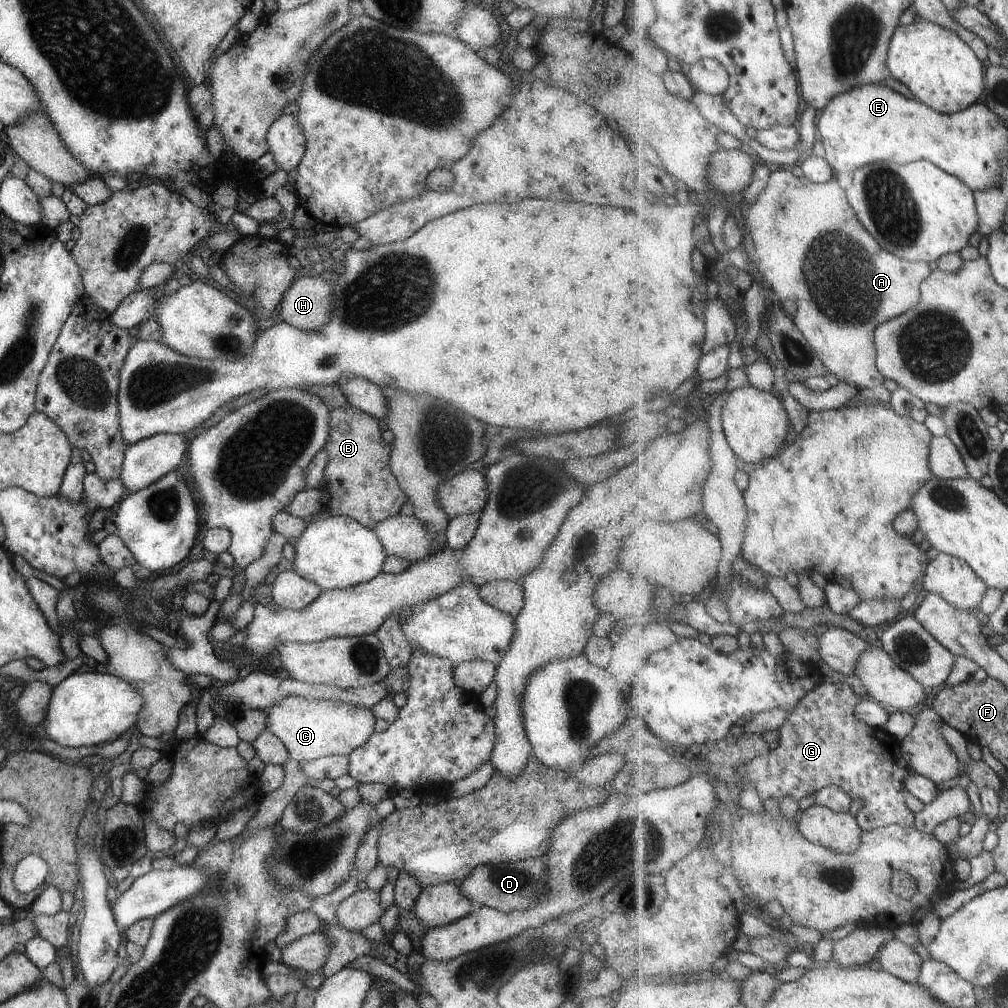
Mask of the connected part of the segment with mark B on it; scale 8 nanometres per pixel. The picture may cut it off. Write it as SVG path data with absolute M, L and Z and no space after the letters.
M346 406L340 411L330 409L329 430L326 443L323 448L326 450L328 461L323 469L323 480L321 486L330 496L325 506L331 517L343 515L356 520L365 528L373 529L374 526L387 517L396 515L401 505L406 502L405 493L399 488L395 477L391 474L388 463L391 445L383 442L379 432L378 420L369 413Z

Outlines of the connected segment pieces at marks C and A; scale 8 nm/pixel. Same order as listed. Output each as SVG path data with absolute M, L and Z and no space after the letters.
M294 696L285 697L264 711L264 730L279 738L288 752L288 758L298 763L327 755L348 755L369 738L376 719L368 708L327 699L303 700Z
M774 168L765 190L749 201L746 207L742 200L734 206L733 211L743 220L745 229L752 235L753 256L765 284L775 292L780 302L795 302L795 324L804 332L831 374L839 381L859 389L873 390L884 384L886 378L876 365L877 327L895 316L900 317L919 304L921 288L933 271L930 263L912 263L883 250L859 222L845 190L837 180L817 184L806 176L795 176L788 168Z

